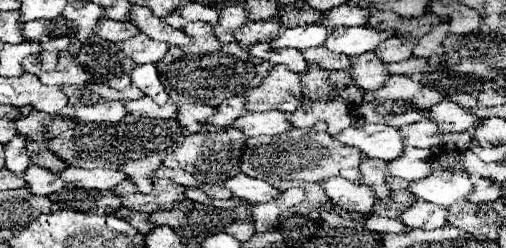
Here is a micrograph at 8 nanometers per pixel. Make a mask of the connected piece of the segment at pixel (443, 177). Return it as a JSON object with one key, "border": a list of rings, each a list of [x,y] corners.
{"border":[[[433,170],[427,178],[411,182],[409,192],[419,200],[447,208],[453,202],[465,200],[465,196],[471,192],[471,178],[465,172]]]}

